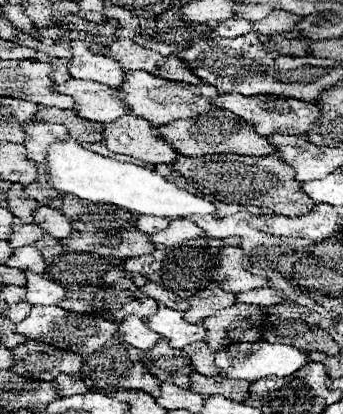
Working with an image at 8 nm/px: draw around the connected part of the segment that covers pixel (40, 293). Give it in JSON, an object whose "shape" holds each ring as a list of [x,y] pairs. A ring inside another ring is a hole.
{"shape":[[[25,272],[25,278],[27,278],[25,286],[27,304],[45,304],[45,306],[67,304],[67,288],[63,288],[63,284],[59,284],[57,280],[33,272]]]}

